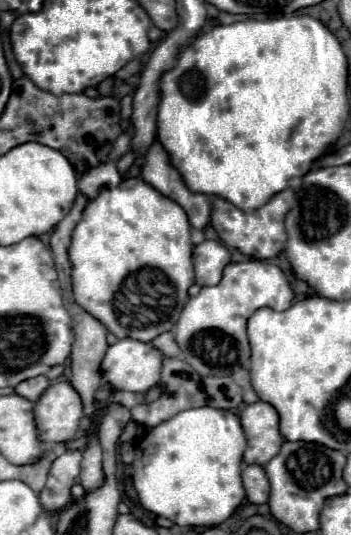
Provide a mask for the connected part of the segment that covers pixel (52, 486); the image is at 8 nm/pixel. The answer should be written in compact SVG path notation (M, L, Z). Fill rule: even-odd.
M67 450L63 456L59 456L53 462L49 478L47 478L47 486L39 494L39 500L45 512L55 514L71 502L69 490L75 484L75 478L79 476L79 464L81 464L79 450Z

